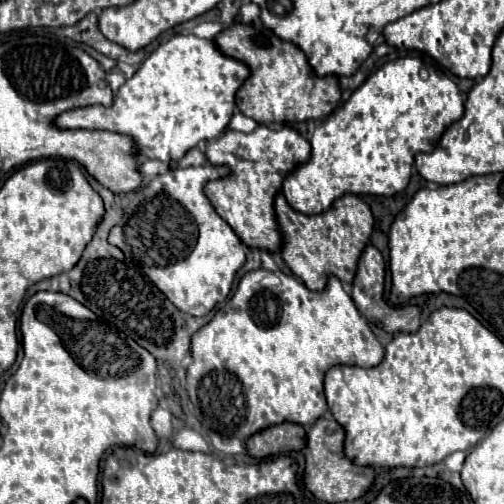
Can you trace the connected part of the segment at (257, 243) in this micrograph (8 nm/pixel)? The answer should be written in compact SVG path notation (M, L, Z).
M259 125L253 133L239 133L227 129L223 135L207 143L205 157L211 165L227 165L231 169L227 177L209 181L205 185L205 195L215 211L231 225L231 229L245 245L279 251L281 235L275 221L273 199L285 175L289 175L289 171L293 171L297 163L305 163L305 159L309 159L309 141L301 137L299 131L287 125Z

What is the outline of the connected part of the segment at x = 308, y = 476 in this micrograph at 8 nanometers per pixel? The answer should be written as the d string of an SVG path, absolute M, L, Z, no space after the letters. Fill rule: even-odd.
M319 417L307 433L305 445L305 487L325 503L339 503L339 501L355 501L359 499L375 479L375 471L369 467L353 465L343 453L343 437L345 431L335 419Z

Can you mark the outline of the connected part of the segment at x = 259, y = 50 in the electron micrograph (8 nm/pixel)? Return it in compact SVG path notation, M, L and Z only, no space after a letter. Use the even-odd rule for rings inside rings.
M233 23L215 35L215 45L227 57L245 63L251 71L236 94L237 107L243 115L257 123L297 123L323 119L341 105L341 89L337 77L317 77L303 51L289 41L279 39L267 27L255 27L249 23Z

